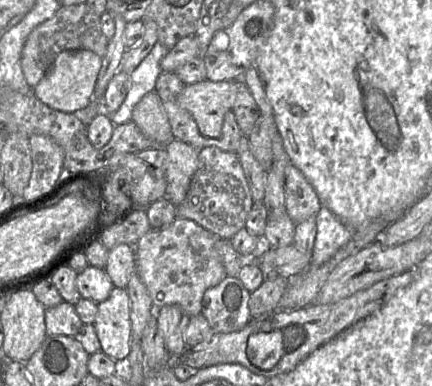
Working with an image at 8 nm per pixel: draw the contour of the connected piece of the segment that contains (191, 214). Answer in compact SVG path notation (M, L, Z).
M217 147L198 151L198 167L184 201L176 207L177 217L190 219L220 238L231 240L245 227L254 203L241 162L236 153Z

